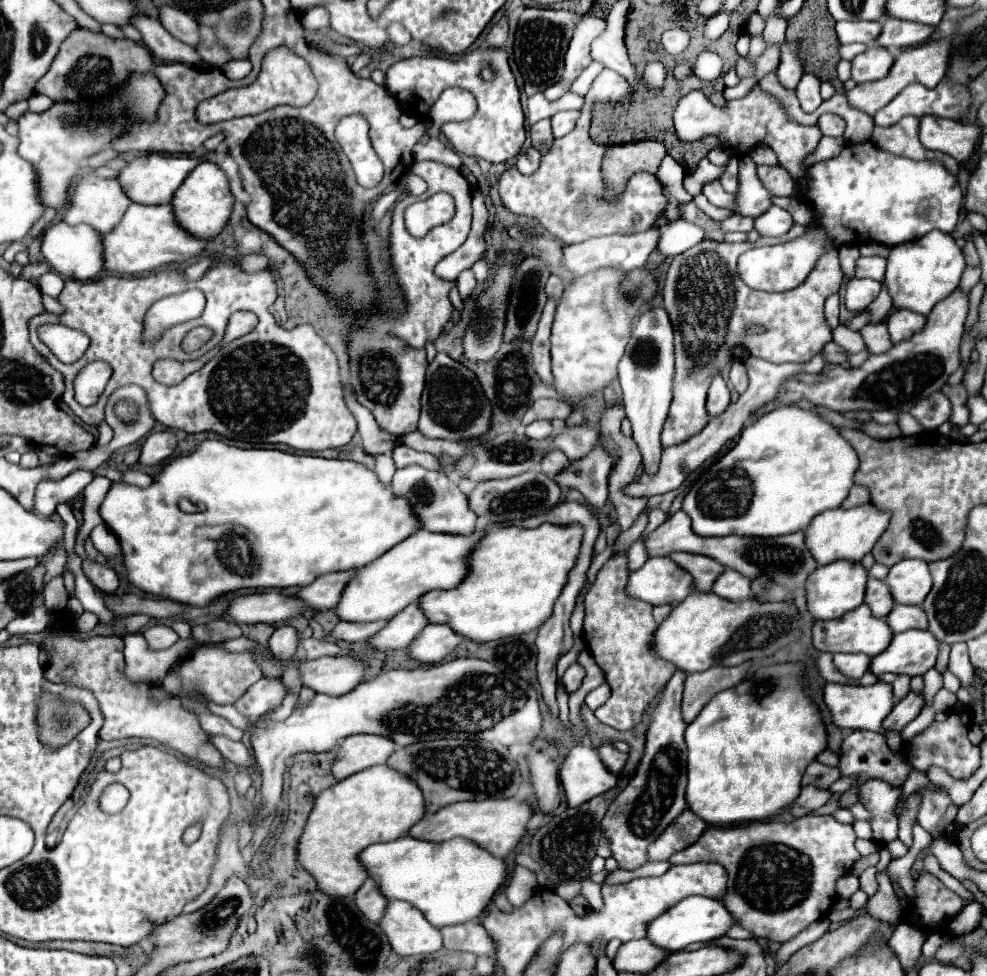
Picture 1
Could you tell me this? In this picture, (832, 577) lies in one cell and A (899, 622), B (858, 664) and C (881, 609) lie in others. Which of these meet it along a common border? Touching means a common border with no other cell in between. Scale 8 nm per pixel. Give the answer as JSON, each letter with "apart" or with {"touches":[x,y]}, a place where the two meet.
{"A":"apart","B":"apart","C":{"touches":[865,590]}}

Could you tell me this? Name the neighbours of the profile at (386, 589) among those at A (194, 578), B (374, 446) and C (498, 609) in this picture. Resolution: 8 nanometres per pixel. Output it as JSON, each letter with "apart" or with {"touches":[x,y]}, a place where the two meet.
{"A":{"touches":[390,548]},"B":"apart","C":{"touches":[462,580]}}

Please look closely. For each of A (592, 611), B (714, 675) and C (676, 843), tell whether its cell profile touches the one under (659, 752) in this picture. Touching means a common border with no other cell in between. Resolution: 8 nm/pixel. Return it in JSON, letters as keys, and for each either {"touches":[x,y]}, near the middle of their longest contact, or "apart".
{"A":{"touches":[666,684]},"B":{"touches":[681,701]},"C":{"touches":[663,831]}}

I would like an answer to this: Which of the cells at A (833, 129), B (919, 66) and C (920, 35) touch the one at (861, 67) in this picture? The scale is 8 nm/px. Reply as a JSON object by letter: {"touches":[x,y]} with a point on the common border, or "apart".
{"A":"apart","B":{"touches":[881,77]},"C":{"touches":[883,47]}}

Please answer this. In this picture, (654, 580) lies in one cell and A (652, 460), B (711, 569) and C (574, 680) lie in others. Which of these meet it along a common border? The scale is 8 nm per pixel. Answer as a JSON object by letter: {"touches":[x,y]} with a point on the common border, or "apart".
{"A":"apart","B":{"touches":[684,569]},"C":"apart"}

